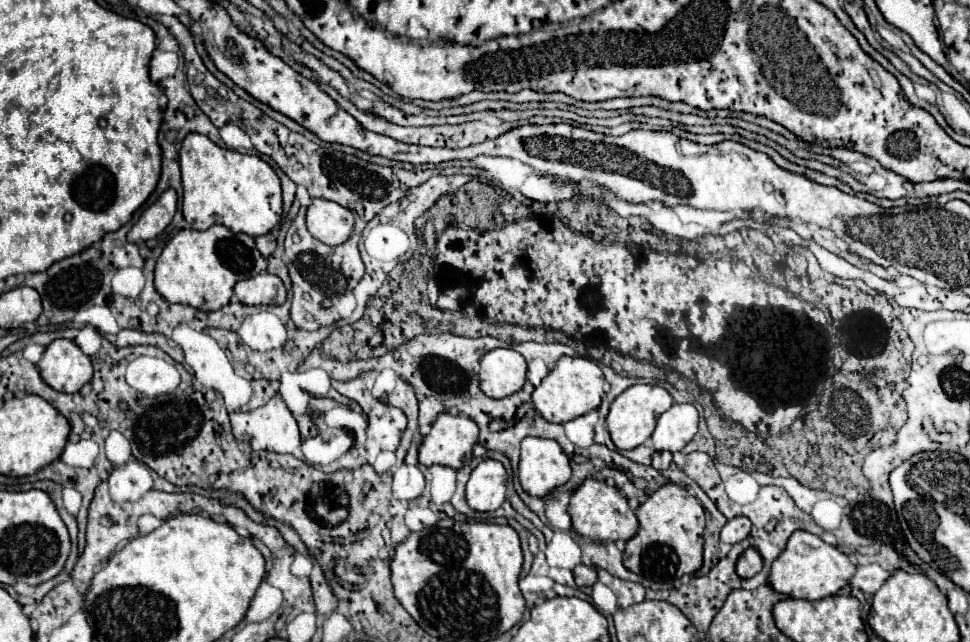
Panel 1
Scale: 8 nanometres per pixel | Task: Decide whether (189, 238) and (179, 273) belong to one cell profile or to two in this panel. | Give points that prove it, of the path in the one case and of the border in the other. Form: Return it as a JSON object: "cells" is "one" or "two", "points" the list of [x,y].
{"cells":"one","points":[[181,271]]}

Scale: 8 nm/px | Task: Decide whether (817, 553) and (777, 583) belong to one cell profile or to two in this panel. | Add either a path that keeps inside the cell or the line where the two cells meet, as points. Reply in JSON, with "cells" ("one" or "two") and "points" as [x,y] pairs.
{"cells":"one","points":[[796,572]]}

